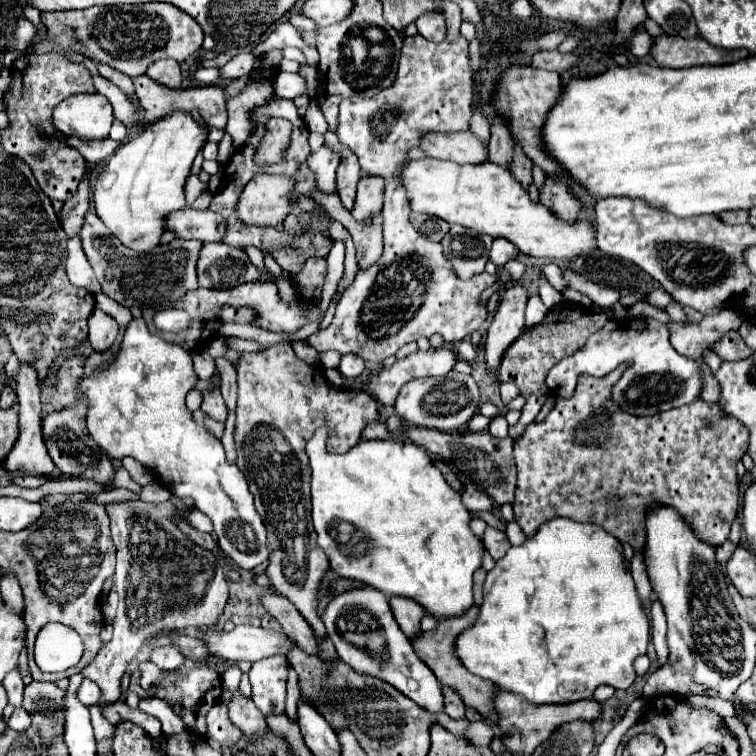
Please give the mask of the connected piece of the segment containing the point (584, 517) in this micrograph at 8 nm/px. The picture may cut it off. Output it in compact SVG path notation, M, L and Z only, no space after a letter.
M615 369L613 373L605 375L605 377L591 377L591 375L581 375L579 383L577 383L577 391L575 391L575 399L557 399L553 411L547 415L545 421L539 423L532 422L527 425L525 433L521 437L515 439L513 443L513 455L515 455L515 465L517 465L517 491L515 491L515 501L513 501L513 511L515 511L515 521L521 527L521 531L527 537L533 537L537 533L537 529L557 517L567 517L573 521L581 521L581 523L595 523L599 527L603 527L607 533L611 533L613 537L617 537L621 543L629 543L633 547L635 553L643 553L645 549L645 521L647 521L647 513L651 505L661 505L661 507L673 507L681 513L681 517L687 521L687 525L693 529L695 537L699 541L705 541L709 545L719 547L721 543L727 541L729 537L729 529L731 523L737 517L737 509L739 509L739 485L737 485L737 473L735 473L735 463L741 459L741 455L747 451L747 429L733 417L725 415L717 405L709 405L703 399L697 399L691 405L683 405L677 409L669 409L663 413L657 413L653 417L633 417L623 413L615 403L611 403L611 387L613 383L621 377L619 369Z

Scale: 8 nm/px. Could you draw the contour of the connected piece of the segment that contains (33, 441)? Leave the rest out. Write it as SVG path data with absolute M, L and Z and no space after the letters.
M19 363L19 371L15 377L15 391L17 391L17 399L19 399L19 437L13 445L13 449L9 451L7 459L3 461L3 467L7 467L9 471L23 471L29 475L51 475L55 465L43 445L43 435L41 435L41 399L39 399L39 379L37 379L37 371L33 369L33 365L25 365Z

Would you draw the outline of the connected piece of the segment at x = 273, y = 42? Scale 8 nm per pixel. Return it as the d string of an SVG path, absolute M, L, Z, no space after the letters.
M275 21L269 31L265 31L259 39L259 43L255 45L253 53L255 55L263 55L267 49L285 49L285 47L299 47L305 55L309 57L315 57L315 49L307 47L303 37L297 33L297 29L287 23L287 21Z

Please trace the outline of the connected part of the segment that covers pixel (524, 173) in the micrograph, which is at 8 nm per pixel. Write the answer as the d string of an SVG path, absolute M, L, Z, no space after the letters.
M515 145L515 157L513 157L511 173L513 173L513 177L515 177L517 181L521 181L523 189L529 189L529 185L533 183L531 171L533 171L533 163L529 161L529 157L525 157L525 155L523 155L521 145Z

